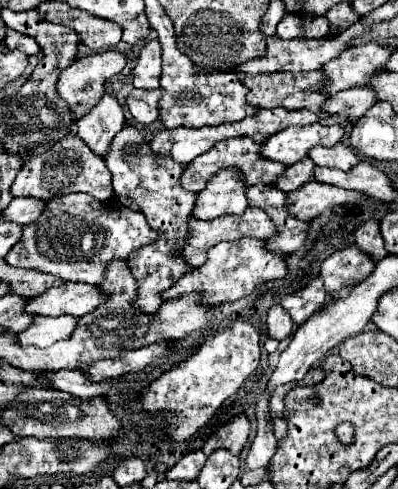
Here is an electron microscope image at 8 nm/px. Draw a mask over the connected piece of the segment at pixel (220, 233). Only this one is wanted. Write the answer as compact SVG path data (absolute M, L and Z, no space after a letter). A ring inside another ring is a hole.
M247 208L247 212L243 212L241 216L221 216L217 220L209 220L209 222L203 222L203 220L189 220L189 232L185 236L185 242L177 252L175 256L181 256L191 268L199 268L201 264L205 264L205 258L207 258L207 248L223 242L223 240L237 240L237 238L243 238L243 236L251 236L251 238L261 238L261 240L267 240L271 236L275 236L275 226L273 222L269 220L269 216L261 210L261 208Z

